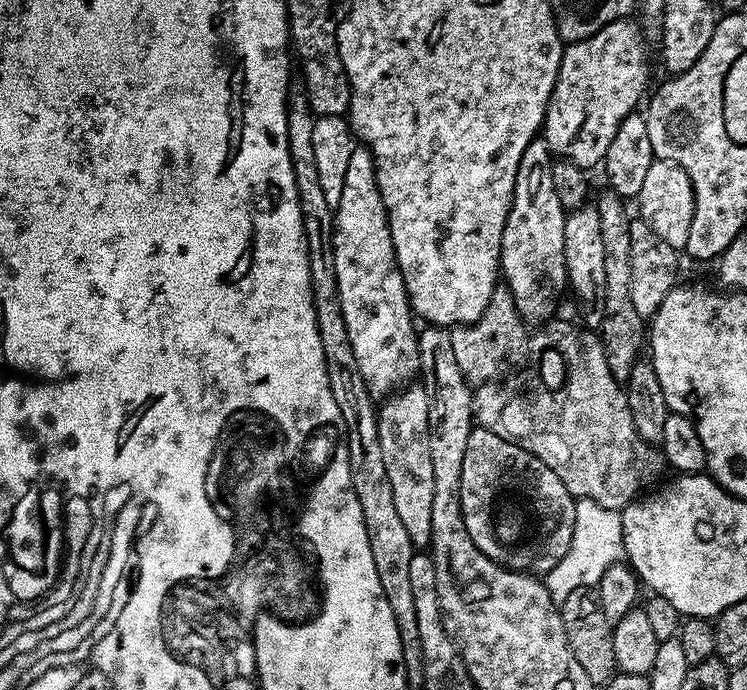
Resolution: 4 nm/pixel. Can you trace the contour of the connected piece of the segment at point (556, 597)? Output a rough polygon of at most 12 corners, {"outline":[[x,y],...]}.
{"outline":[[581,497],[544,578],[559,605],[624,557],[620,512]]}

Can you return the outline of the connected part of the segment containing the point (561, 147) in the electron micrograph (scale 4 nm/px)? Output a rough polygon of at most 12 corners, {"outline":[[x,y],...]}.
{"outline":[[641,27],[565,45],[542,129],[603,161],[649,91]]}

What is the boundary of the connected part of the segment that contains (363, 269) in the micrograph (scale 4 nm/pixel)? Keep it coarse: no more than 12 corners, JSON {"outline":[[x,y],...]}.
{"outline":[[370,149],[350,154],[334,270],[350,346],[384,398],[418,328]]}

